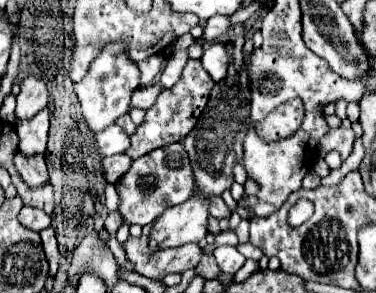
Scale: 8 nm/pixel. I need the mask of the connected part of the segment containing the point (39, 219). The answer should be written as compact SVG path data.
M22 207L22 211L20 211L20 223L26 229L40 231L40 229L44 229L44 227L50 225L50 215L46 215L42 209L36 209L36 207Z

